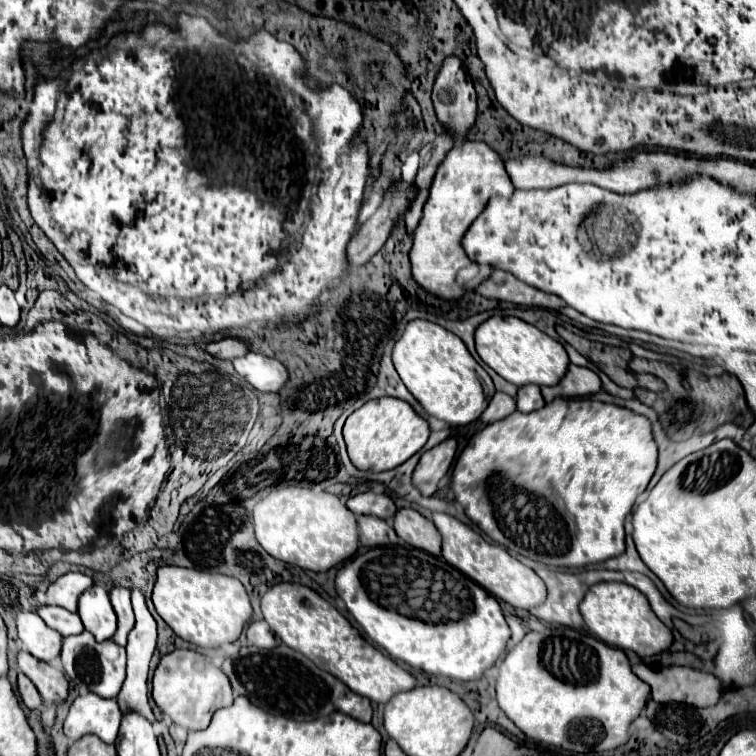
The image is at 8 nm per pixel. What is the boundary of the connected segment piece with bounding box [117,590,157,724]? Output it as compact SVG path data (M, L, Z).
M139 590L131 592L131 604L133 604L133 612L135 612L135 628L129 634L129 642L127 642L127 678L123 682L121 692L117 694L117 704L121 708L121 712L125 714L125 710L133 710L135 714L141 714L143 718L149 718L149 722L155 724L155 716L149 708L149 696L147 696L147 674L149 674L149 660L155 652L155 642L157 642L157 624L155 618L149 614L147 606L145 606L145 598Z

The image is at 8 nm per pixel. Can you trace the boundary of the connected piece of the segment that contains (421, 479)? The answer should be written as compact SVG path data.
M447 438L445 442L427 450L421 456L421 460L413 472L413 486L417 486L417 490L421 490L421 494L431 496L437 490L439 480L447 474L451 462L455 458L455 452L457 452L455 438Z

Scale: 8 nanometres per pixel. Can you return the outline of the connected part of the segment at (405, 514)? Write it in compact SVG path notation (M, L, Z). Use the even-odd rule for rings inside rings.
M403 508L395 514L393 528L401 540L413 548L421 548L433 556L441 556L441 536L431 520L413 508Z

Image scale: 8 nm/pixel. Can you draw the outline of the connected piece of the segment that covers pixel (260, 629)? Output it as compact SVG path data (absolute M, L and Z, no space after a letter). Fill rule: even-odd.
M257 620L251 622L247 628L247 640L259 648L273 648L277 646L277 636L273 634L273 630L269 630L269 624L265 620Z

